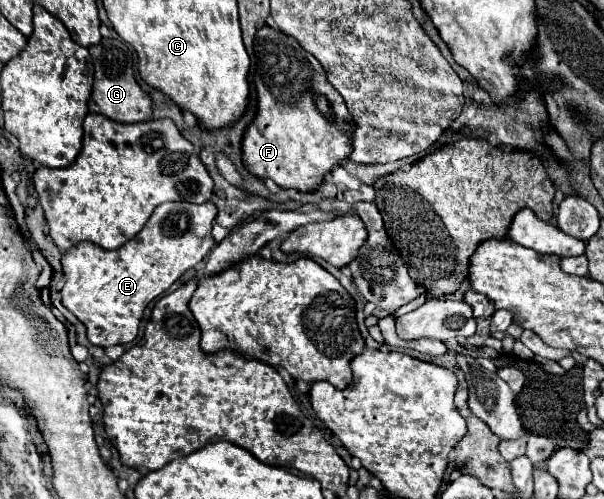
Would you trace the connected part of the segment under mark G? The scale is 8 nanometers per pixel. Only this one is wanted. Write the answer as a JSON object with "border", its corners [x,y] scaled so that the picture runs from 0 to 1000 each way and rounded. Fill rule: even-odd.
{"border":[[[167,78],[161,90],[147,94],[154,122],[154,186],[146,202],[149,226],[164,226],[197,242],[197,246],[233,246],[250,238],[250,198],[227,170],[220,134],[227,126],[227,106],[204,78]]]}

